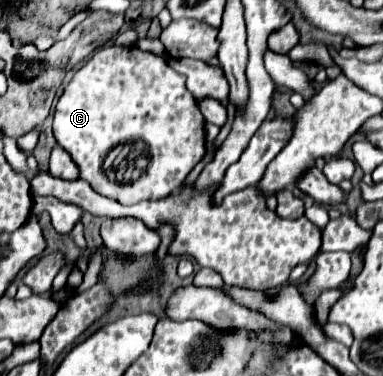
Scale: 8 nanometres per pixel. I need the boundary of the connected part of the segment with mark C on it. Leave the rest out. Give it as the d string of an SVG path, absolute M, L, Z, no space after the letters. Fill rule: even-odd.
M104 47L94 53L76 71L54 113L54 137L66 149L80 169L80 179L88 181L94 191L122 205L136 205L146 199L164 199L178 191L192 167L204 157L204 117L198 111L194 95L186 91L186 79L178 75L166 59L130 47Z

